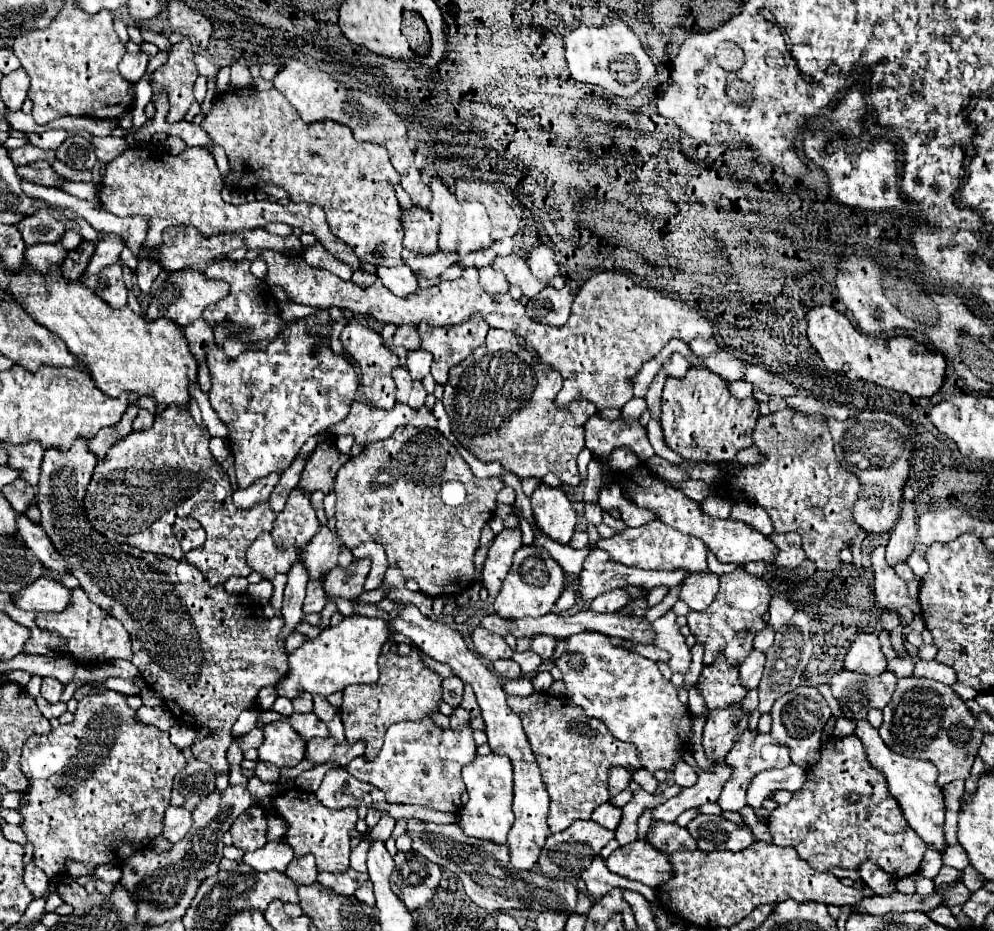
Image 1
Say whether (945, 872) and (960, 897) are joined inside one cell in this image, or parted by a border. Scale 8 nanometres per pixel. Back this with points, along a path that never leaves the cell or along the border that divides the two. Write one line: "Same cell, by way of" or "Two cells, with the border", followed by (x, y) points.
Two cells, with the border (935, 885), (955, 883), (962, 879)

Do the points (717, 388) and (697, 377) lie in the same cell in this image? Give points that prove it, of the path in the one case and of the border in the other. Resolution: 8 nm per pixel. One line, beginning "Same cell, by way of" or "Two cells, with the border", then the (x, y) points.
Same cell, by way of (707, 382)

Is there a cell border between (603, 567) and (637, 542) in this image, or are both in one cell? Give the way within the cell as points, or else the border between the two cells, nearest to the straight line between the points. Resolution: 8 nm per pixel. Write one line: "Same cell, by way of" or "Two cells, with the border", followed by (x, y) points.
Two cells, with the border (595, 547), (603, 549), (608, 553), (612, 561), (626, 565), (626, 567), (639, 567), (645, 570), (665, 572), (680, 570), (683, 572)

